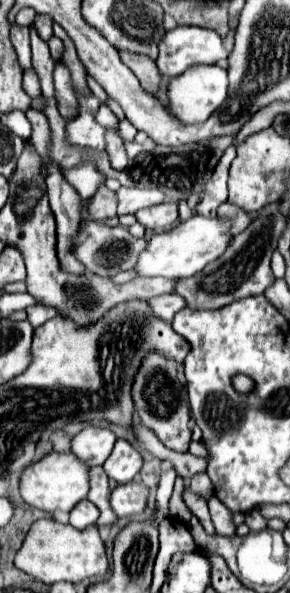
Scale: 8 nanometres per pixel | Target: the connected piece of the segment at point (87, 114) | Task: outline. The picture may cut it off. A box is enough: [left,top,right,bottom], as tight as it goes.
[66,96,106,150]

